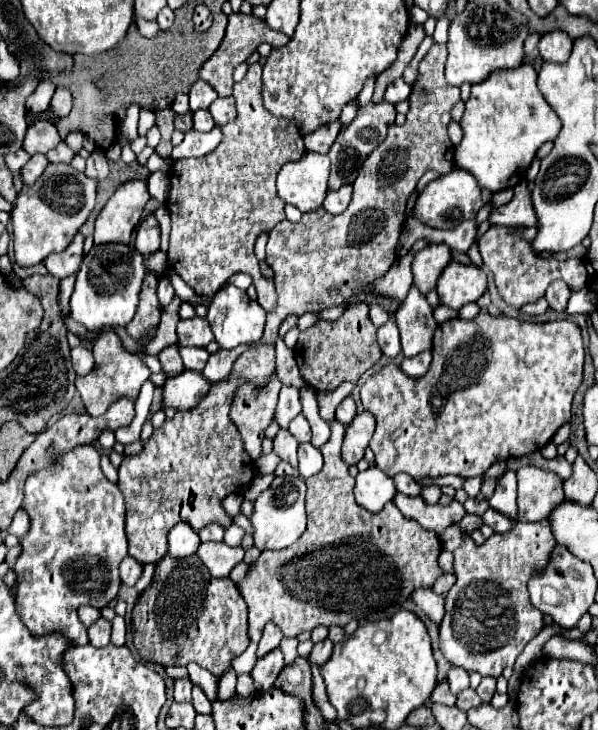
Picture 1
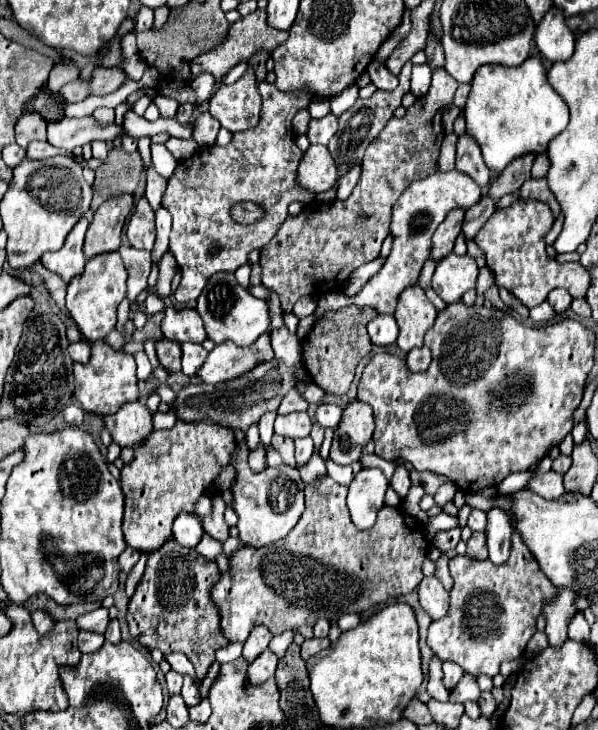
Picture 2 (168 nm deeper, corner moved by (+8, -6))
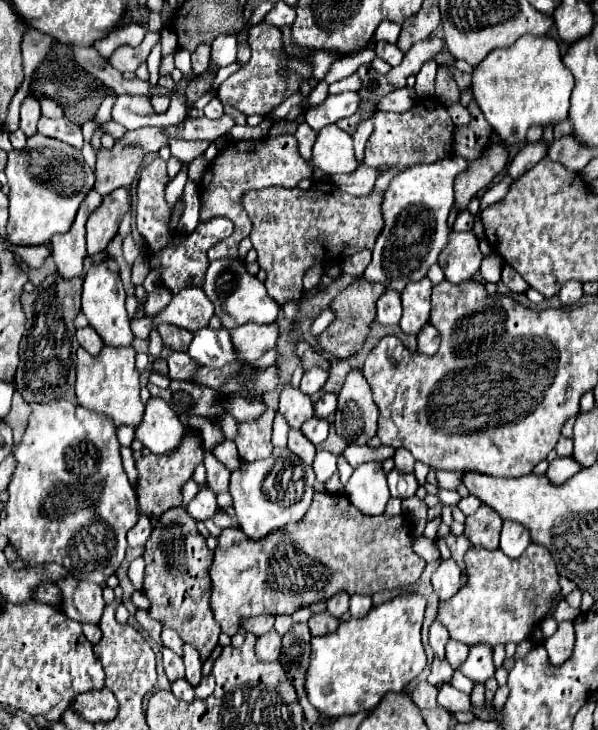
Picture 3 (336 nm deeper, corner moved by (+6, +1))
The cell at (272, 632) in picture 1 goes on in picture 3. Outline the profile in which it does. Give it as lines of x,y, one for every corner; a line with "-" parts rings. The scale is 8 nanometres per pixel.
266,615
250,617
250,619
244,619
244,621
240,623
240,627
242,627
244,631
252,631
256,637
260,637
260,635
268,633
268,631
274,627
274,617
272,617
272,615
270,615
270,617
266,617

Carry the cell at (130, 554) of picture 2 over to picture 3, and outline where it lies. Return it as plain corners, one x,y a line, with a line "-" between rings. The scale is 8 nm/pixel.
142,513
138,523
128,531
128,545
130,547
144,545
146,539
150,537
150,533
152,533
152,519
146,513

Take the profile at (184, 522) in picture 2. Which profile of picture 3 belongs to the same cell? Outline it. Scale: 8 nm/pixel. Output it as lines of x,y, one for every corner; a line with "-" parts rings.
202,485
200,491
196,493
196,497
188,503
186,511
188,511
196,521
206,521
206,519
210,519
212,513
218,511
216,495
212,495
212,489
208,489
208,485

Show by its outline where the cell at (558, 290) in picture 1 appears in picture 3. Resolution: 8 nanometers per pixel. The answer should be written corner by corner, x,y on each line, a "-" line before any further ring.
568,281
568,283
562,285
562,289
560,289
558,295
560,295
560,301
564,305
574,305
582,297
582,283
580,281

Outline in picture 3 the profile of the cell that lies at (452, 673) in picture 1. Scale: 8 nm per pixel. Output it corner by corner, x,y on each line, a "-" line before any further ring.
450,639
446,645
446,659
452,665
452,669
458,669
466,661
466,657
468,657
468,647
460,641

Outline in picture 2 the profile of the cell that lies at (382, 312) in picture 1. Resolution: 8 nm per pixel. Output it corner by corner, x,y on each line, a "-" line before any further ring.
446,172
446,174
432,174
424,180
418,180
418,182
412,182
404,194
400,196
400,200
394,204
392,208
392,234
394,234
394,246
392,246
392,252
382,268
382,272
378,272
376,276
372,276
364,288
356,294
356,296
348,296
346,300
346,294
340,292
340,290
330,290
330,292
324,292
320,298
318,298
318,306
314,310
314,316
316,318
322,318
324,314
330,314
330,312
338,311
345,306
368,306
368,308
374,308
378,314
392,314
394,308
396,308
396,300
400,296
400,292
406,288
406,286
412,286
416,284
418,276
420,276
420,270
422,270
422,264
416,264
416,260
424,260
428,250
430,250
430,236
434,234
436,226
444,222
444,218
448,216
450,210
454,208
472,208
474,204
478,204
478,200
482,198
482,190
478,188
478,184
468,178
466,174
462,172

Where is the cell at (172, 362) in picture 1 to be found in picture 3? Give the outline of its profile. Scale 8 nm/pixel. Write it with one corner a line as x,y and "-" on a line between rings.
160,325
158,327
162,339
164,339
164,345
168,349
174,349
174,351
188,351
188,345
192,341
192,331
188,329
180,329
176,325

